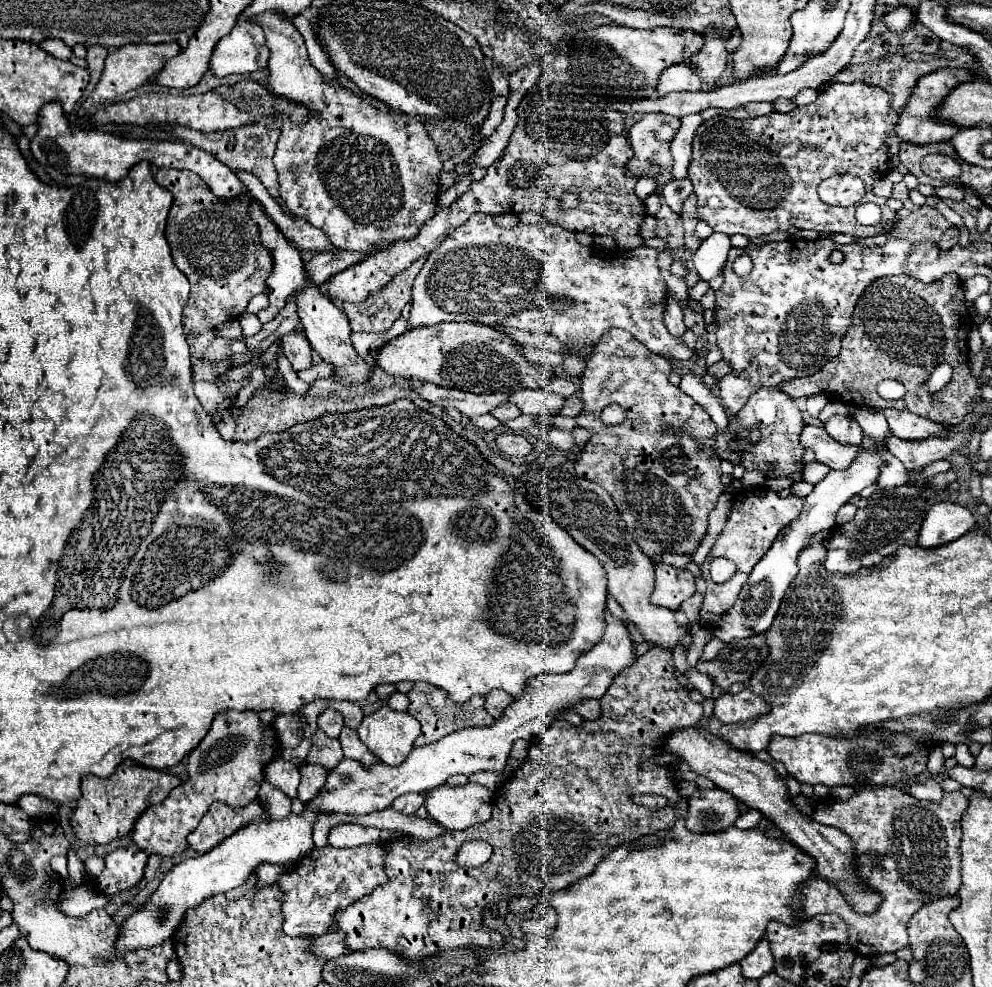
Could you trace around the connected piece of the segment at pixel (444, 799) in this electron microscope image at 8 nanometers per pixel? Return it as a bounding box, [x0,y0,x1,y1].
[424,782,494,830]

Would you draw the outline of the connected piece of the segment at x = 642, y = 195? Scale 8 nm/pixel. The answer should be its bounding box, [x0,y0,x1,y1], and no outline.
[636,178,656,200]

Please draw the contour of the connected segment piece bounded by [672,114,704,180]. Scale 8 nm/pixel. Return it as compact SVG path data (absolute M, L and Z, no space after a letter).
M688 114L682 118L682 126L672 142L672 156L674 156L674 178L684 178L688 174L688 164L692 158L692 138L696 128L704 122L700 114Z

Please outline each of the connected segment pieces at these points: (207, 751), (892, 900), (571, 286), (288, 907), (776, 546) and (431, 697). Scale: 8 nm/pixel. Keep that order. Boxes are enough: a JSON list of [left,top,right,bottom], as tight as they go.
[[132,712,280,858],[800,786,968,958],[372,214,692,360],[278,844,388,936],[714,448,882,644],[408,682,494,748]]

